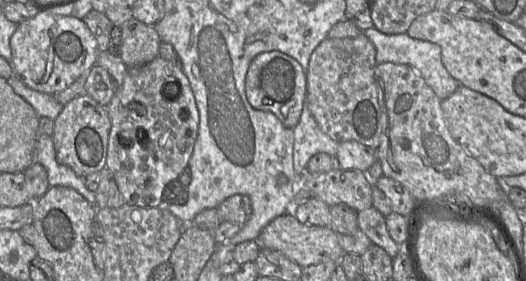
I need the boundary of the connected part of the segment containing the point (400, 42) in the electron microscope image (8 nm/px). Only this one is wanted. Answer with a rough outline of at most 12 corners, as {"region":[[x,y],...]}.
{"region":[[362,31],[376,48],[377,64],[412,66],[444,100],[461,85],[446,70],[441,47]]}

